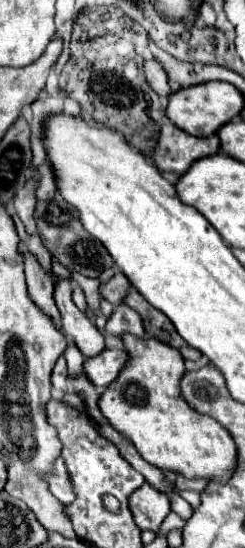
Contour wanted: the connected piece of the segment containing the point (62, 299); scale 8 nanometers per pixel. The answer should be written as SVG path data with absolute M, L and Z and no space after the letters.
M58 277L54 299L58 311L62 315L62 329L66 335L72 335L76 347L82 351L84 357L98 355L104 349L104 337L96 329L96 325L74 305L72 301L72 281Z

